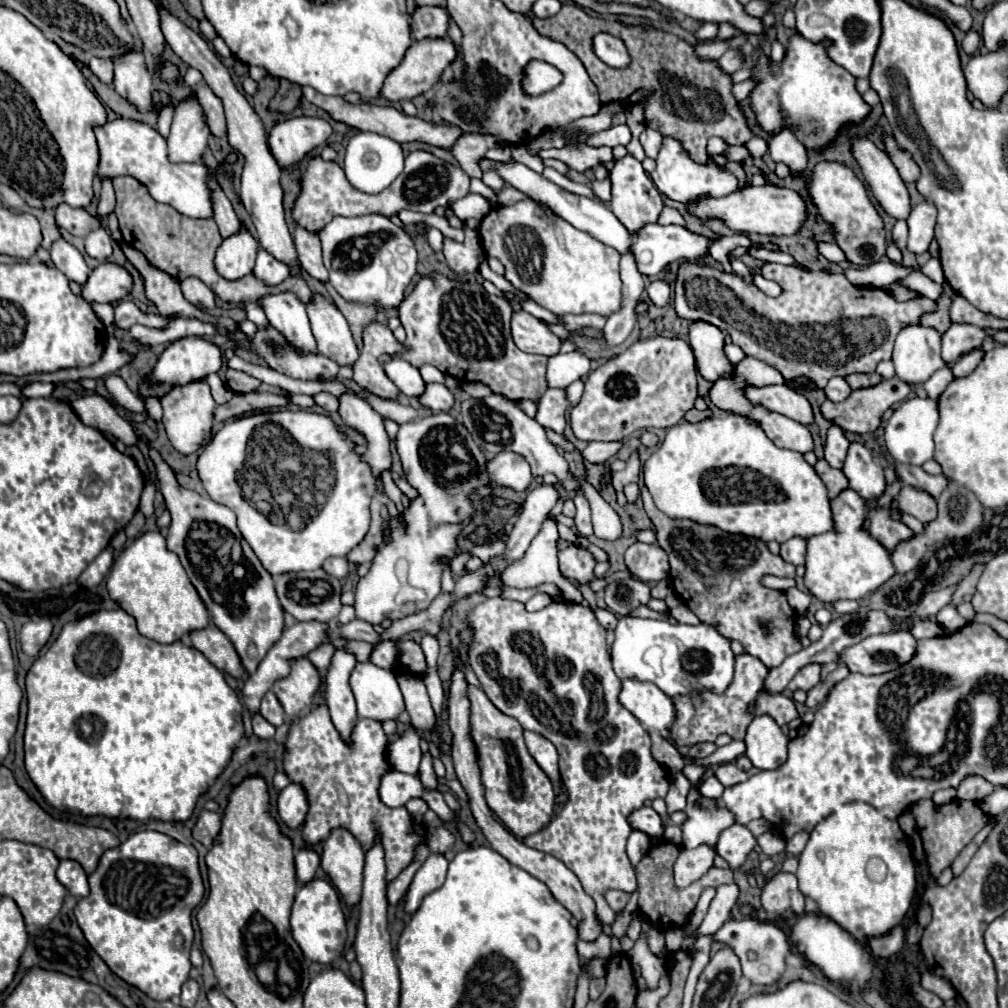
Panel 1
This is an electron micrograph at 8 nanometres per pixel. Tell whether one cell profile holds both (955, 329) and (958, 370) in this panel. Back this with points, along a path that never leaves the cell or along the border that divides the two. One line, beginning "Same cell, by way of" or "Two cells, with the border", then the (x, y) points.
Two cells, with the border (950, 366), (954, 364), (954, 362), (957, 362), (964, 354), (967, 354), (968, 352), (975, 350), (976, 348), (981, 348)

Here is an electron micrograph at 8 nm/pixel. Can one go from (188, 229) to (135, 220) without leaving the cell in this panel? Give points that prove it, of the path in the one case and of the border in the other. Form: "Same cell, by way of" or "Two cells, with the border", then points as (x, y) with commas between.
Same cell, by way of (162, 225)

